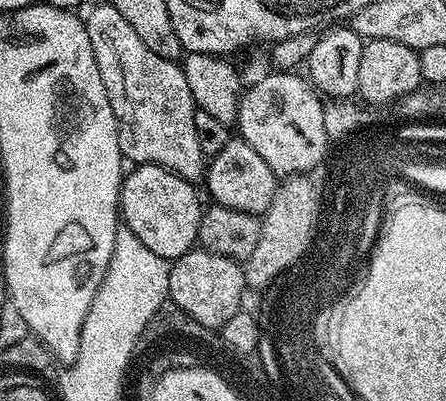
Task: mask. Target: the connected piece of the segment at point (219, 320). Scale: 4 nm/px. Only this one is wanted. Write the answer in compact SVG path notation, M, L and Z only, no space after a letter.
M195 248L171 263L168 296L203 329L220 330L239 310L244 274L239 261Z

